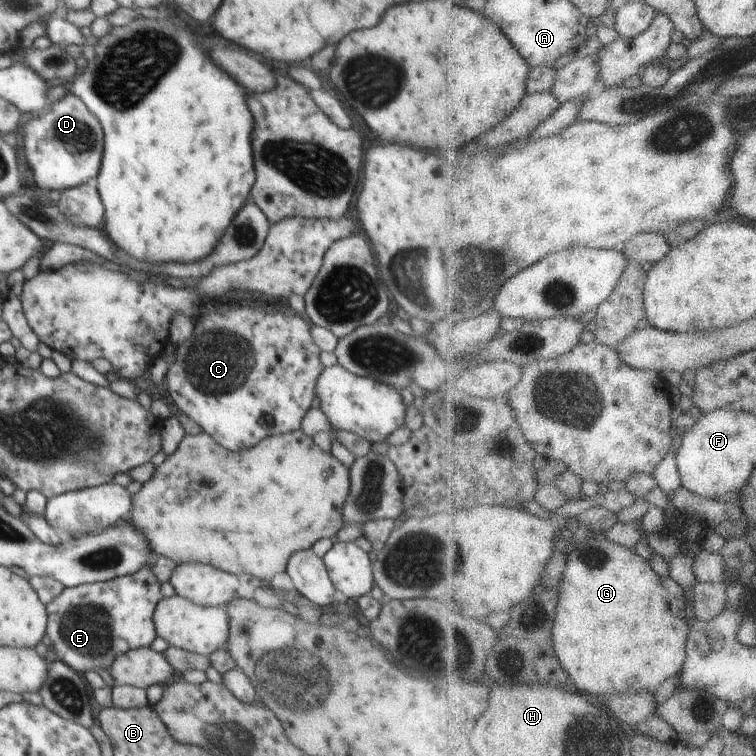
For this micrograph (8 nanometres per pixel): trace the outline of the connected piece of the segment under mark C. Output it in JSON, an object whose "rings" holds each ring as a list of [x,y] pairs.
{"rings":[[[270,301],[266,304],[266,308],[262,306],[243,306],[236,305],[232,308],[220,308],[220,310],[214,310],[214,308],[208,308],[193,321],[194,332],[192,332],[192,338],[184,344],[176,345],[176,351],[174,354],[175,361],[168,366],[166,373],[166,382],[168,382],[168,394],[172,397],[176,406],[182,410],[182,412],[189,416],[196,424],[200,425],[203,432],[209,434],[214,440],[221,444],[224,448],[231,450],[232,452],[244,452],[253,446],[256,446],[263,438],[268,438],[274,435],[285,435],[291,432],[296,432],[302,426],[302,420],[310,407],[312,406],[312,400],[314,400],[316,382],[318,382],[318,376],[322,372],[323,366],[320,363],[318,356],[321,350],[314,344],[311,332],[314,330],[312,323],[305,315],[296,313],[288,302],[274,302]]]}

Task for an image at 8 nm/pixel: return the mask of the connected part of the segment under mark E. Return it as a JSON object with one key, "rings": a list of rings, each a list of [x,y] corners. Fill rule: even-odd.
{"rings":[[[144,566],[130,576],[120,576],[108,582],[86,583],[75,587],[64,587],[47,608],[47,642],[54,645],[56,656],[84,677],[88,671],[98,672],[100,668],[110,668],[116,656],[134,649],[148,648],[157,637],[152,620],[156,605],[162,599],[162,583],[154,576],[152,567]]]}

